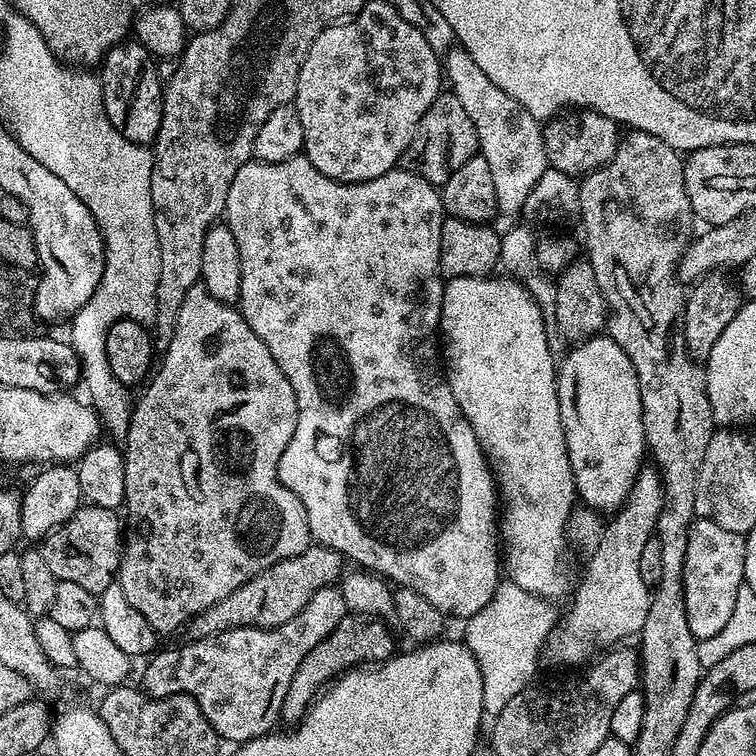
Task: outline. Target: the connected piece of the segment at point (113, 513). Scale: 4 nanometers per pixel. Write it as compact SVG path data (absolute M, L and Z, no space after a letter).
M85 503L66 523L39 541L42 558L46 558L56 581L75 582L82 590L103 597L103 592L118 580L122 551L120 524L122 528L122 516L117 509Z

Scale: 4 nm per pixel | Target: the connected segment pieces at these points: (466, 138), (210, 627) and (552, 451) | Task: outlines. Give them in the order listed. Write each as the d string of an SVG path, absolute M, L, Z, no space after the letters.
M442 94L432 103L430 110L426 110L410 146L404 151L403 163L411 171L426 178L426 182L442 186L450 178L450 174L454 174L454 170L462 166L462 162L470 162L470 158L477 155L479 146L474 122L470 114L466 114L462 102L458 102L454 95Z
M309 546L305 552L286 558L246 582L234 594L222 598L205 612L199 612L186 625L188 640L201 640L231 628L277 628L294 618L318 594L318 590L335 585L345 571L346 561L333 548Z
M515 278L496 279L448 280L440 307L439 335L446 357L448 384L478 438L484 459L498 485L498 500L502 505L498 516L498 535L502 541L507 579L522 586L522 590L552 602L555 596L564 596L568 592L568 564L564 561L564 551L570 548L568 530L572 513L578 504L558 406L558 364L551 357L547 345L540 307L523 283Z

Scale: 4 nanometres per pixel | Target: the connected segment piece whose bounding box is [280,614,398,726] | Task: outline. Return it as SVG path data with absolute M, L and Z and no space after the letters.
M347 615L302 658L302 666L294 673L294 679L290 682L290 690L286 690L286 698L282 698L282 710L280 720L295 726L304 719L314 701L331 685L340 679L345 672L359 669L361 666L379 666L386 660L397 655L396 640L392 632L386 626L383 619L361 618L357 615Z

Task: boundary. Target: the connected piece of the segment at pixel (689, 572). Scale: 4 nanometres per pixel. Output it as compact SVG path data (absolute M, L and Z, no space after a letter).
M692 521L686 544L684 567L684 597L686 598L686 622L690 622L690 634L699 642L714 638L734 610L738 590L745 587L743 566L746 561L745 533L726 530L718 522Z

